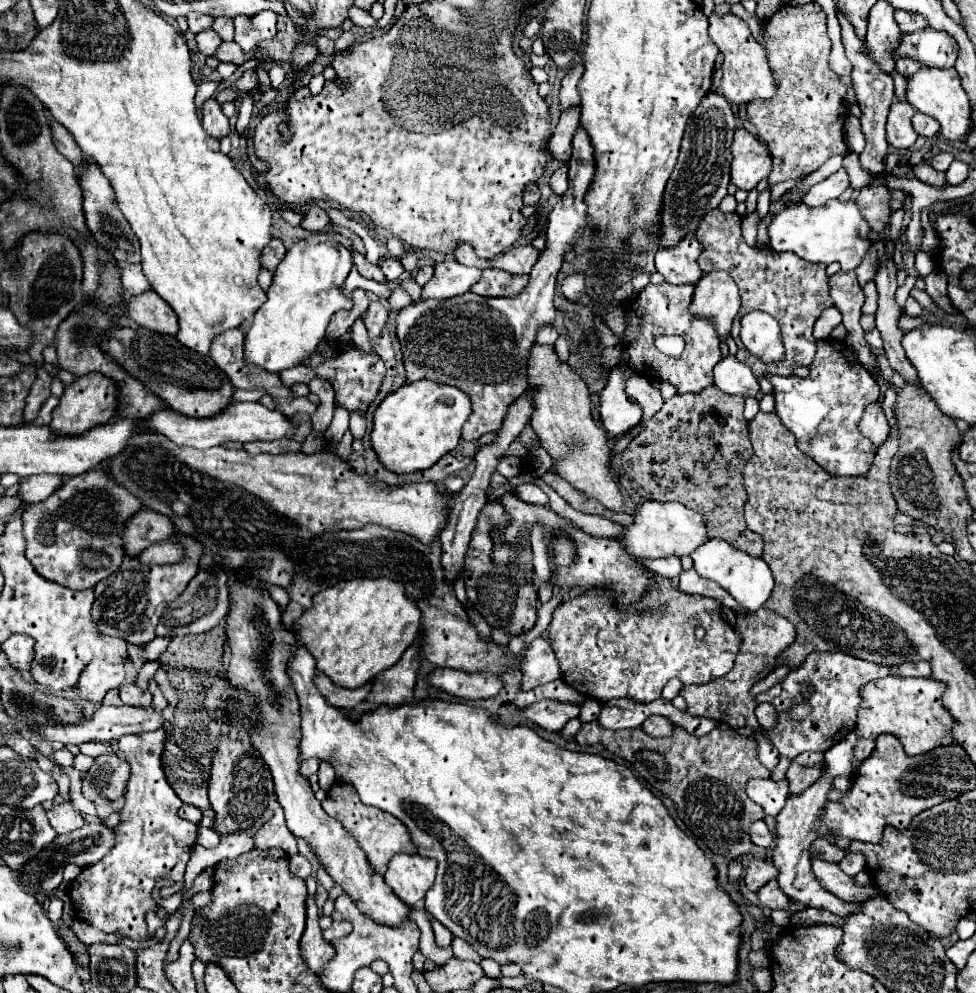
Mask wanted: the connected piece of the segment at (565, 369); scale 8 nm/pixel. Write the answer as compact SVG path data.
M534 345L528 361L528 385L538 389L534 395L534 413L530 425L538 435L542 447L552 455L554 471L568 481L576 491L598 501L608 511L624 511L624 497L620 485L608 467L610 437L598 425L590 411L590 393L586 383L576 375L568 363L560 363L552 345Z

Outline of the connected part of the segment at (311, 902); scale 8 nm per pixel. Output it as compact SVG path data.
M312 877L306 879L308 885L308 903L306 903L306 931L300 941L302 959L306 961L308 969L320 975L320 971L326 967L326 963L336 953L334 947L322 937L322 929L318 925L318 907L316 907L316 881Z

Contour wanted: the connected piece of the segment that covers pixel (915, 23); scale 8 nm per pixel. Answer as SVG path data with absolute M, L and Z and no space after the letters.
M896 11L894 17L896 17L896 23L902 33L910 33L910 31L918 31L918 29L928 27L926 19L922 19L920 15L916 15L912 11Z

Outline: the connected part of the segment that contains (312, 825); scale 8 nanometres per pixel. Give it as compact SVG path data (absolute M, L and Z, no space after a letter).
M234 583L232 585L234 607L228 613L226 637L230 647L230 667L228 679L232 685L254 693L260 699L260 723L262 727L252 733L252 745L260 751L264 763L274 777L274 789L278 803L284 809L288 829L308 841L310 849L318 855L320 863L326 867L330 877L342 885L344 893L352 897L356 907L370 915L372 921L382 925L400 925L410 919L412 907L394 895L394 891L384 883L384 879L370 871L364 851L358 847L352 835L344 827L328 817L314 797L308 779L298 773L298 741L300 741L300 717L296 693L286 677L286 663L292 655L290 647L296 643L294 633L282 625L282 613L278 605L262 591L258 585Z

